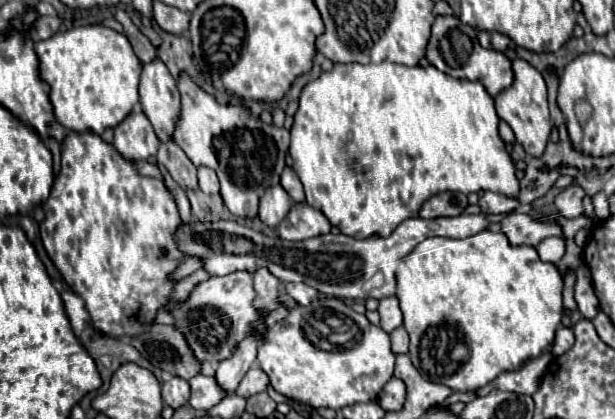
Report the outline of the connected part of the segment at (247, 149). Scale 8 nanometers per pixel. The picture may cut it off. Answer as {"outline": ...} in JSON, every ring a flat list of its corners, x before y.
{"outline":[[180,73,176,77,176,87,182,103,172,141,196,167,208,165,218,173,220,194,232,215,254,217,264,189,280,183,280,173,286,167,284,159,290,143,290,131,260,123,248,107,220,105,216,97,202,91,188,73]]}

